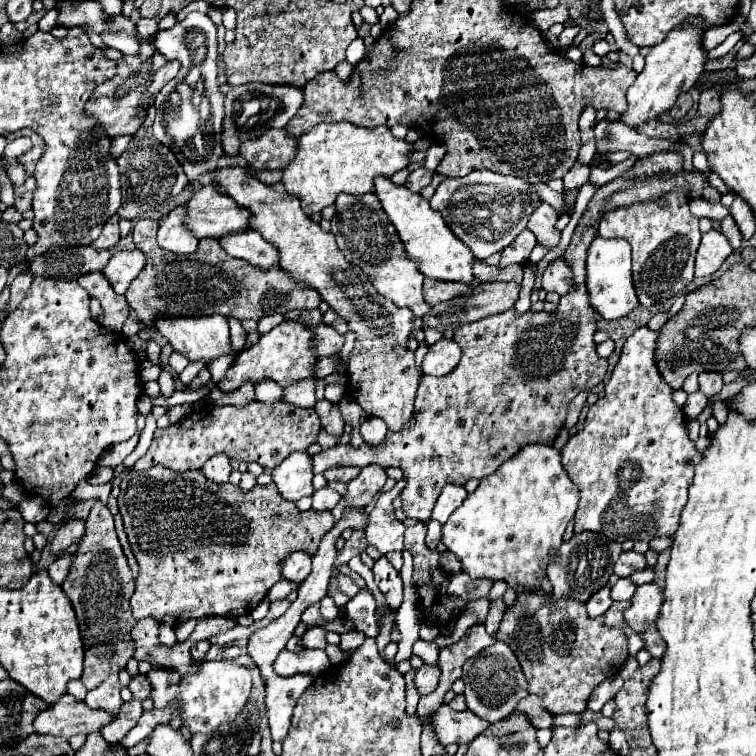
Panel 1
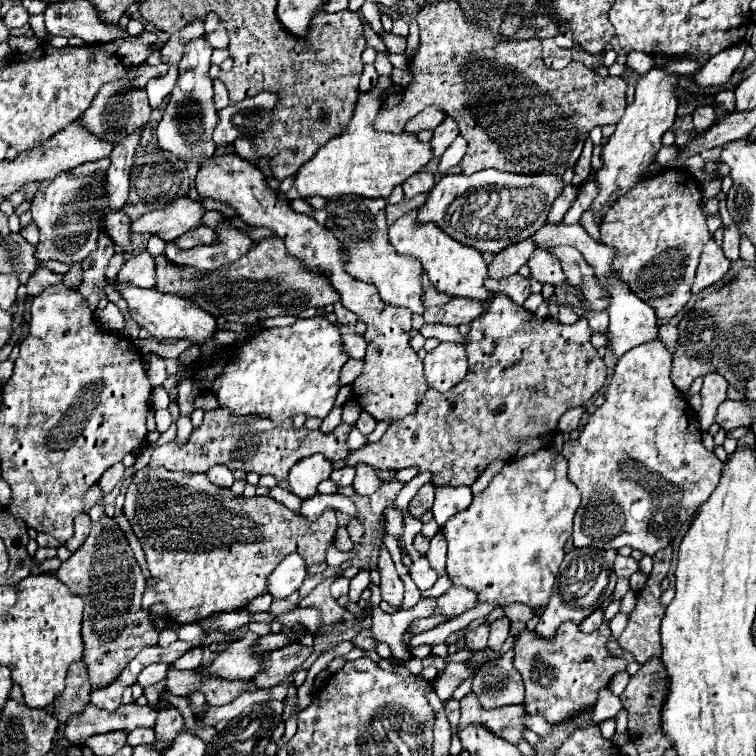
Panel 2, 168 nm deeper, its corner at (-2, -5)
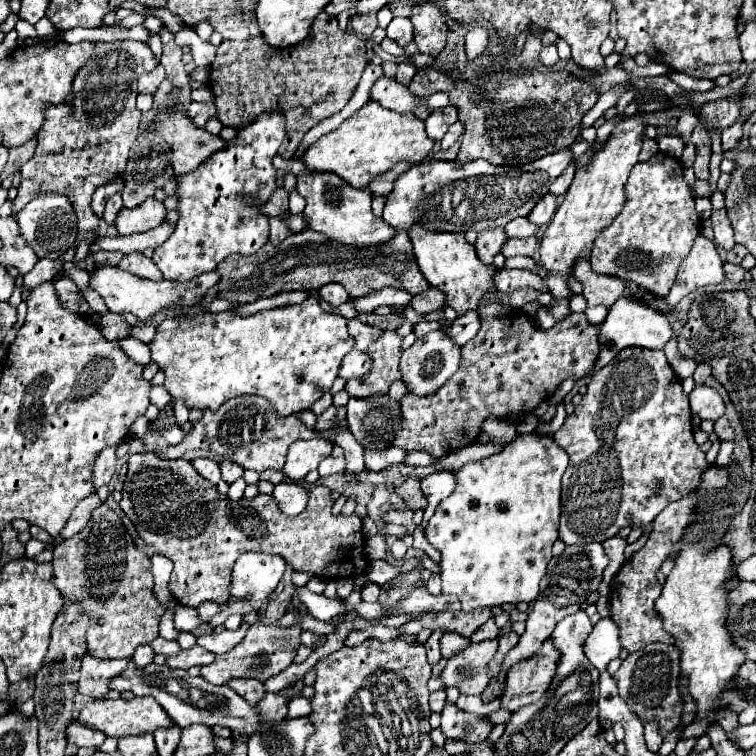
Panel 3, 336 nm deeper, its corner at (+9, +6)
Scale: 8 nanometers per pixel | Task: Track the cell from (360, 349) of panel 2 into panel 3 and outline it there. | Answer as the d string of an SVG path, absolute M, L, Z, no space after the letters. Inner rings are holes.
M357 318L349 320L347 328L349 328L349 334L355 338L355 348L357 350L367 350L369 344L379 336L379 328L369 326L369 324L363 324Z

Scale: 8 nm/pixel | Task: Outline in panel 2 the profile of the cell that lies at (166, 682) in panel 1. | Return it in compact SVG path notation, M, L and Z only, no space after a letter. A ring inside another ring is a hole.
M168 707L168 711L158 711L158 715L160 719L156 721L156 727L154 727L156 739L164 745L162 749L168 749L174 743L174 739L184 731L184 719L180 711L174 707Z

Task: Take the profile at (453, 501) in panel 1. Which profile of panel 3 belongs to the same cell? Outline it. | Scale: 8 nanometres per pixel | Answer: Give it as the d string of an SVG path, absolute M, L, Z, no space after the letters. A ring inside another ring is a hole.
M437 470L437 472L433 472L433 474L429 474L421 480L421 490L427 498L427 508L424 511L421 528L426 528L429 518L433 516L439 502L445 500L447 496L451 496L455 486L457 486L455 484L455 474L447 472L447 470Z

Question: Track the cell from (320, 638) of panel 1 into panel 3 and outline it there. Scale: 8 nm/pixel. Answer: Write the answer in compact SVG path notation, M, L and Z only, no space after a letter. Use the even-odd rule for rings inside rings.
M255 624L249 628L249 632L245 634L245 638L231 648L229 652L221 654L215 658L215 662L207 664L201 668L201 676L211 682L211 684L225 684L231 678L257 678L261 682L265 682L267 678L279 674L281 670L285 670L287 666L291 666L297 648L301 646L301 638L299 638L299 628L291 626L291 628L279 628L277 624Z

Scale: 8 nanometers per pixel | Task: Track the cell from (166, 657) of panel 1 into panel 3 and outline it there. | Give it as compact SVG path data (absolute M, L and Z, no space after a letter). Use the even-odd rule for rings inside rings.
M229 680L227 684L231 690L237 690L237 694L241 698L245 698L249 704L255 704L257 700L263 698L265 694L265 688L263 688L263 682L259 680Z

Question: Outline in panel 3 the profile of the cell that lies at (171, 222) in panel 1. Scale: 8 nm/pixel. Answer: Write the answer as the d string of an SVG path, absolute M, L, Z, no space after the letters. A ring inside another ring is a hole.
M265 112L253 124L239 130L239 136L233 142L229 142L223 150L215 152L193 174L177 178L179 180L177 194L181 194L181 202L177 206L179 210L177 228L173 236L153 252L153 262L159 266L165 280L179 280L179 282L191 280L203 272L211 272L229 254L237 252L249 256L255 254L267 242L269 224L267 224L267 216L259 212L259 206L267 202L267 198L277 188L275 168L271 160L277 154L283 136L285 136L285 118L279 112Z

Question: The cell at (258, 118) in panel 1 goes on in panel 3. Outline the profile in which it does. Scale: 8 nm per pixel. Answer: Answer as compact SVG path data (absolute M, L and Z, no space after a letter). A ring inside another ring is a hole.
M191 102L187 114L197 128L203 128L209 118L217 116L217 108L213 102Z

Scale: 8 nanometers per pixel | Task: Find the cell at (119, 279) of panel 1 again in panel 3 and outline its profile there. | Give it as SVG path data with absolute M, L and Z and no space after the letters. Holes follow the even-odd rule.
M131 252L131 254L125 254L121 264L117 264L121 270L125 272L131 272L131 274L137 274L141 278L149 278L149 280L161 280L161 272L159 268L153 264L151 258L147 258L143 252Z

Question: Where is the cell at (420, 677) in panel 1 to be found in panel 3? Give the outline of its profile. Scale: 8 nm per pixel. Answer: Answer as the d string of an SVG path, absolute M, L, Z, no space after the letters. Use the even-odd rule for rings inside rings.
M485 640L481 644L469 644L465 652L457 652L447 660L447 666L439 674L441 682L457 686L463 694L481 694L489 682L487 662L497 652L497 640Z

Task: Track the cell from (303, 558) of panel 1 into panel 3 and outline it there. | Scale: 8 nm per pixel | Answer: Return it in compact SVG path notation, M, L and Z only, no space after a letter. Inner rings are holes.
M247 552L241 554L233 568L231 598L233 600L257 600L265 602L285 572L285 560L277 554L259 554Z

